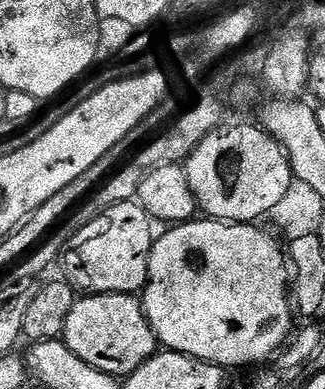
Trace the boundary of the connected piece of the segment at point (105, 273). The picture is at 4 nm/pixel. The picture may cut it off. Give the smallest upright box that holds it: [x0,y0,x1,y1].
[60,201,156,295]

